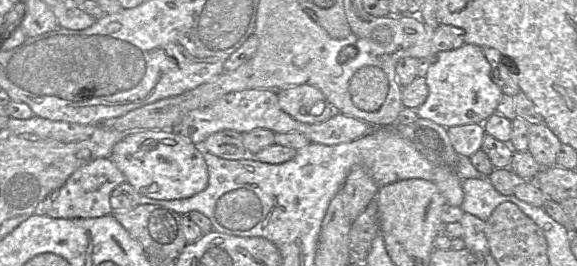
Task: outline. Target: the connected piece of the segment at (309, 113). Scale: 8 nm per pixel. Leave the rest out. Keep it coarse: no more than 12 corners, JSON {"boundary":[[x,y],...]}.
{"boundary":[[304,84],[280,90],[280,108],[301,123],[336,112],[324,94]]}

